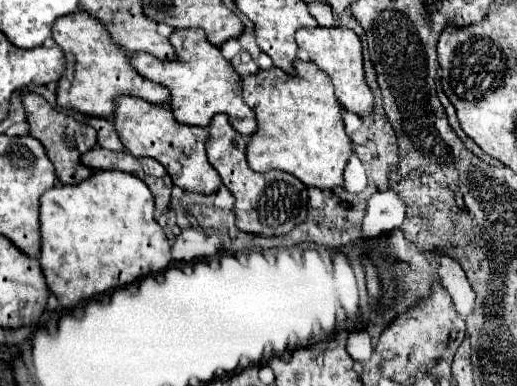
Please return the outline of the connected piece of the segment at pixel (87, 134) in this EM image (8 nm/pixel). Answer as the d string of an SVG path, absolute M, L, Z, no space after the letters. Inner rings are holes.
M24 94L22 96L22 106L26 112L26 122L28 122L28 132L42 142L46 156L56 168L56 176L62 184L78 184L92 176L92 170L86 168L80 162L80 156L96 146L96 130L88 124L78 122L76 118L70 118L56 108L52 108L40 94Z

